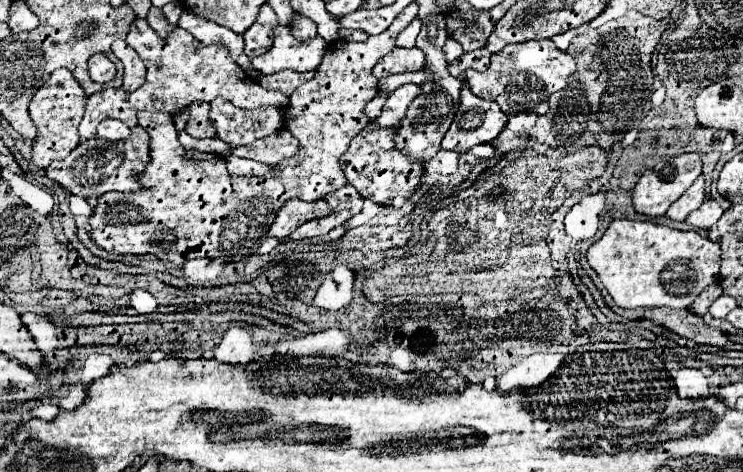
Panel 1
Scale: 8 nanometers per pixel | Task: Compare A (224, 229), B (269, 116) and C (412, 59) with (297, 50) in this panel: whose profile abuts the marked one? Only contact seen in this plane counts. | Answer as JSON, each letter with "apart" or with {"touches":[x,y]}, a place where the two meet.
{"A":{"touches":[322,57]},"B":"apart","C":"apart"}

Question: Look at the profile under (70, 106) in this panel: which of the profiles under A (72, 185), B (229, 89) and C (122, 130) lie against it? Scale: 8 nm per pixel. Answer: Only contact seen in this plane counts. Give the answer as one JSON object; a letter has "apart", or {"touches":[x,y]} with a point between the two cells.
{"A":{"touches":[64,157]},"B":{"touches":[81,119]},"C":"apart"}

